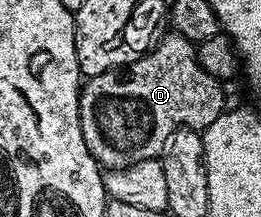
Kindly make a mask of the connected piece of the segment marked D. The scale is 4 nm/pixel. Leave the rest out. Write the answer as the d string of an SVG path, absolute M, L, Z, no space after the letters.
M171 30L168 33L164 40L162 37L132 64L111 68L108 72L90 77L82 85L79 94L79 125L85 146L89 146L89 154L104 169L128 168L137 162L158 160L167 151L167 143L177 129L208 128L224 112L221 83L213 78L213 74L205 74L205 70L201 70L201 62L197 62L195 53L196 45L186 40L180 32Z

